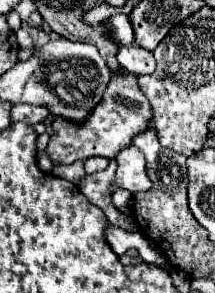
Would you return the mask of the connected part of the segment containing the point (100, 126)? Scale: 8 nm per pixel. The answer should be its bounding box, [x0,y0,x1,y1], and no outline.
[48,72,154,166]

